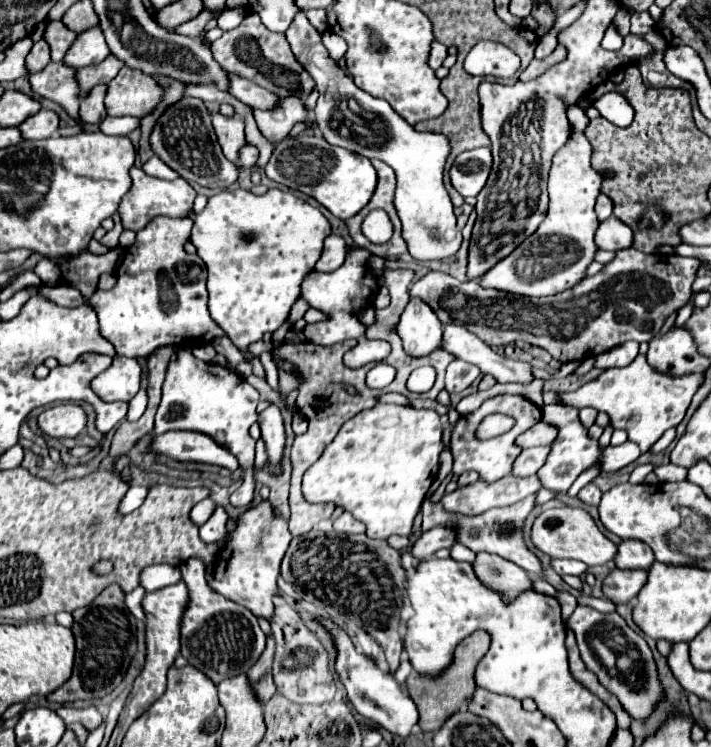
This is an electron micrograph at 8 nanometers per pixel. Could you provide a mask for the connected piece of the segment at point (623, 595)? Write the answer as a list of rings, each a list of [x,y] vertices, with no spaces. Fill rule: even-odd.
[[[614,569],[602,583],[602,593],[606,599],[610,599],[614,605],[622,605],[632,601],[642,585],[646,583],[646,571],[622,571]]]

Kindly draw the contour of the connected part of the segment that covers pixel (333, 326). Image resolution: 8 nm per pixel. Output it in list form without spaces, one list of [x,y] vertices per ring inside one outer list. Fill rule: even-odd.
[[[354,247],[346,253],[346,261],[336,271],[332,271],[332,273],[312,271],[312,273],[308,273],[308,277],[304,277],[300,297],[304,301],[308,301],[310,307],[320,309],[328,317],[324,321],[318,321],[314,325],[304,327],[302,333],[306,335],[306,341],[328,347],[328,345],[334,345],[334,343],[340,343],[346,339],[362,339],[364,337],[366,327],[360,323],[358,313],[364,311],[366,307],[370,307],[376,293],[380,291],[378,277],[372,273],[372,269],[368,265],[370,257],[372,257],[372,253],[368,253],[368,249]]]

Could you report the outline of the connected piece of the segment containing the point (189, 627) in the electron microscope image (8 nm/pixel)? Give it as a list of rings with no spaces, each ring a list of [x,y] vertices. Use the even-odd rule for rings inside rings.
[[[189,559],[194,561],[186,561],[181,563],[179,568],[182,573],[182,579],[187,585],[188,593],[188,605],[184,609],[184,617],[182,617],[182,623],[180,623],[180,643],[182,643],[182,657],[188,659],[190,665],[194,665],[196,669],[200,669],[208,679],[212,679],[214,683],[226,679],[226,677],[236,677],[236,675],[244,675],[260,657],[260,653],[264,651],[264,633],[258,625],[258,619],[242,605],[214,593],[208,583],[206,583],[206,569],[202,565],[202,561],[198,559]]]

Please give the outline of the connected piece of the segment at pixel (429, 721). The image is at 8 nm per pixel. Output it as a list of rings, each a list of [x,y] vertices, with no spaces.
[[[476,631],[456,647],[454,661],[452,661],[452,665],[448,665],[448,669],[444,669],[444,673],[440,673],[436,677],[420,677],[416,671],[410,673],[410,677],[406,679],[406,685],[408,685],[410,697],[414,699],[418,711],[420,711],[418,725],[422,731],[438,731],[440,725],[454,711],[464,709],[468,705],[472,691],[476,687],[474,669],[476,669],[478,661],[482,659],[482,655],[488,651],[488,645],[490,645],[490,635],[486,631]]]

